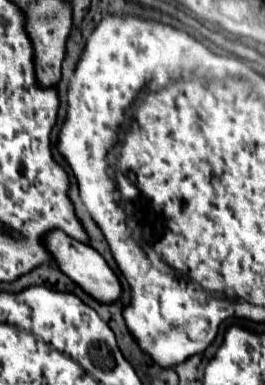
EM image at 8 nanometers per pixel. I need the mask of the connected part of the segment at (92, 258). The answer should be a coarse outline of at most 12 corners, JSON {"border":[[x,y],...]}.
{"border":[[63,231],[47,235],[57,267],[99,303],[123,295],[93,247]]}

